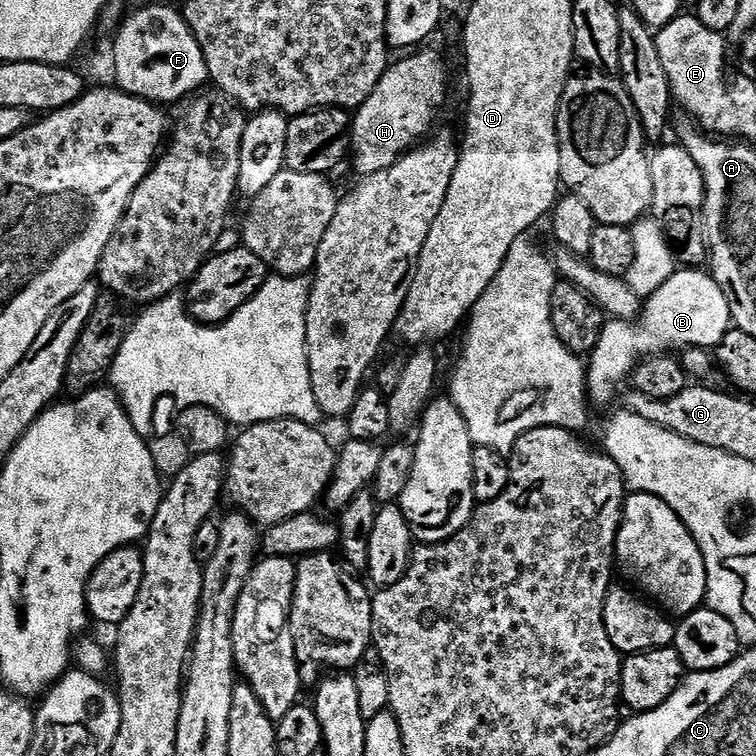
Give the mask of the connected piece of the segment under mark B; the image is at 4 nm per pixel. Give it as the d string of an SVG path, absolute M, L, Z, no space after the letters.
M678 270L670 277L669 280L664 280L662 286L653 294L653 296L647 297L643 301L643 311L638 317L638 322L631 320L615 320L609 319L605 323L602 330L602 338L598 338L598 346L593 352L590 353L590 359L586 364L586 383L588 386L588 394L593 405L596 404L608 404L616 396L616 391L620 388L620 383L627 381L632 375L632 371L635 370L636 365L641 363L645 358L655 357L657 354L668 354L671 348L680 348L679 350L687 350L689 348L707 348L709 350L715 350L722 342L722 338L733 327L732 315L730 314L730 306L728 305L728 295L723 292L718 286L718 282L707 271L704 270Z

